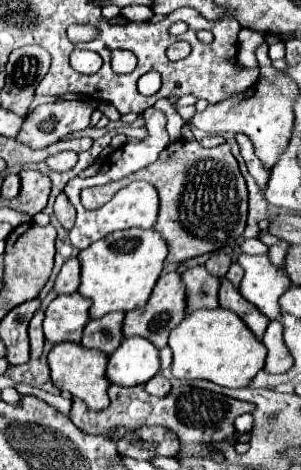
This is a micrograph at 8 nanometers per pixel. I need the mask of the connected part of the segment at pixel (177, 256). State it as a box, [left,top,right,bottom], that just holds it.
[82,141,248,263]

